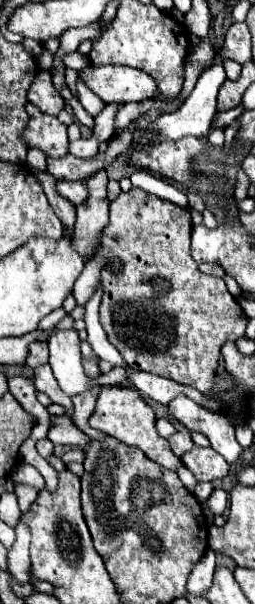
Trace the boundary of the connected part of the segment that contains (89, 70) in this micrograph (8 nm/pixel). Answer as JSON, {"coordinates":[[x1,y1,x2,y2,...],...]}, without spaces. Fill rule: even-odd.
{"coordinates":[[87,65,77,73,77,79,87,85,95,95,99,95,105,103,115,101,147,101,159,95,157,83,153,77,141,73,131,67,93,67]]}

